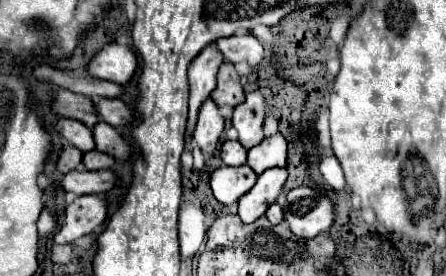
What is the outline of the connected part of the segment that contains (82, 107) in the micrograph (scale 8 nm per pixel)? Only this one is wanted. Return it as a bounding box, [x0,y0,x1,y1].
[53,88,99,128]

